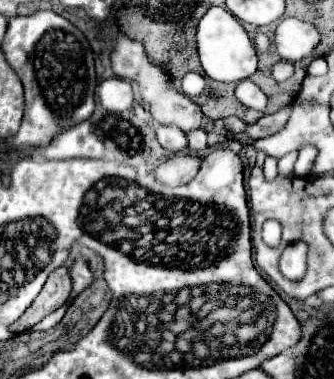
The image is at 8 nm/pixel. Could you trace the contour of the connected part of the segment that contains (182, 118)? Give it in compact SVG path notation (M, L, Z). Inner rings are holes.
M122 33L118 35L116 47L112 51L112 69L114 69L114 73L118 77L134 79L136 83L140 83L142 99L146 99L150 103L150 107L152 107L150 113L156 119L156 123L160 123L160 125L176 125L184 133L202 127L202 111L200 111L200 107L196 103L192 103L184 93L178 93L178 91L172 89L172 79L166 73L166 69L150 63L148 57L146 57L146 51L142 49L142 45L138 41L132 41Z

